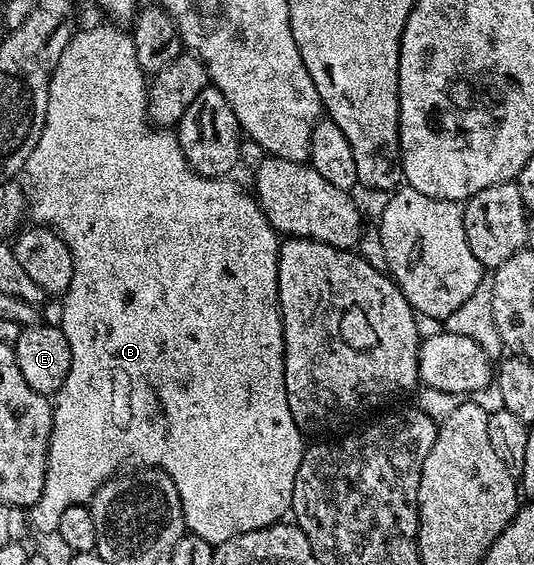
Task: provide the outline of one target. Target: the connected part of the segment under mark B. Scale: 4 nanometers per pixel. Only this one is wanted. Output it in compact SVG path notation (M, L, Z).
M112 23L96 25L93 29L81 28L70 39L66 51L62 51L62 59L58 59L58 67L52 72L50 87L48 88L48 106L46 107L46 123L42 127L42 135L38 135L38 143L34 151L30 151L30 159L24 164L23 172L28 173L27 184L30 186L30 217L33 217L35 224L40 227L51 227L59 233L60 238L68 244L68 249L72 252L72 262L74 263L74 275L70 279L70 287L67 293L63 294L64 306L60 309L60 321L58 328L66 335L66 343L70 343L70 375L66 375L66 383L54 394L54 404L52 406L52 434L48 444L48 466L46 467L46 483L44 491L40 496L40 502L31 506L30 525L40 533L55 534L58 527L58 519L62 519L62 511L66 507L75 505L88 505L94 494L98 492L101 485L110 478L117 476L125 468L127 461L141 461L139 464L144 467L161 469L170 479L174 479L174 487L178 487L178 495L182 499L182 511L184 512L184 524L187 532L198 535L206 539L212 546L221 545L226 539L234 539L236 533L245 533L255 529L265 529L267 525L275 525L281 520L283 513L287 514L292 508L292 492L294 491L294 479L298 475L298 467L302 463L302 455L306 448L305 434L294 423L294 415L290 415L290 403L286 399L286 375L284 374L284 324L280 318L280 300L278 299L278 259L280 258L281 238L275 229L266 219L266 215L261 211L255 196L243 193L232 179L222 177L203 177L198 175L186 163L186 155L180 146L180 138L171 128L157 128L153 125L147 113L147 99L149 82L138 67L138 55L134 55L134 43L123 28Z

